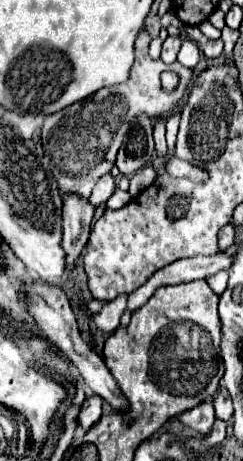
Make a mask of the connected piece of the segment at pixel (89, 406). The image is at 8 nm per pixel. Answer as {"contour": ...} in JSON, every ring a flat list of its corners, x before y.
{"contour":[[94,394,94,396,90,396,90,398,84,400,82,410,80,410,80,416,78,416,78,422,84,428,90,428,90,426,94,426,100,420,102,412,104,412,104,400]]}

